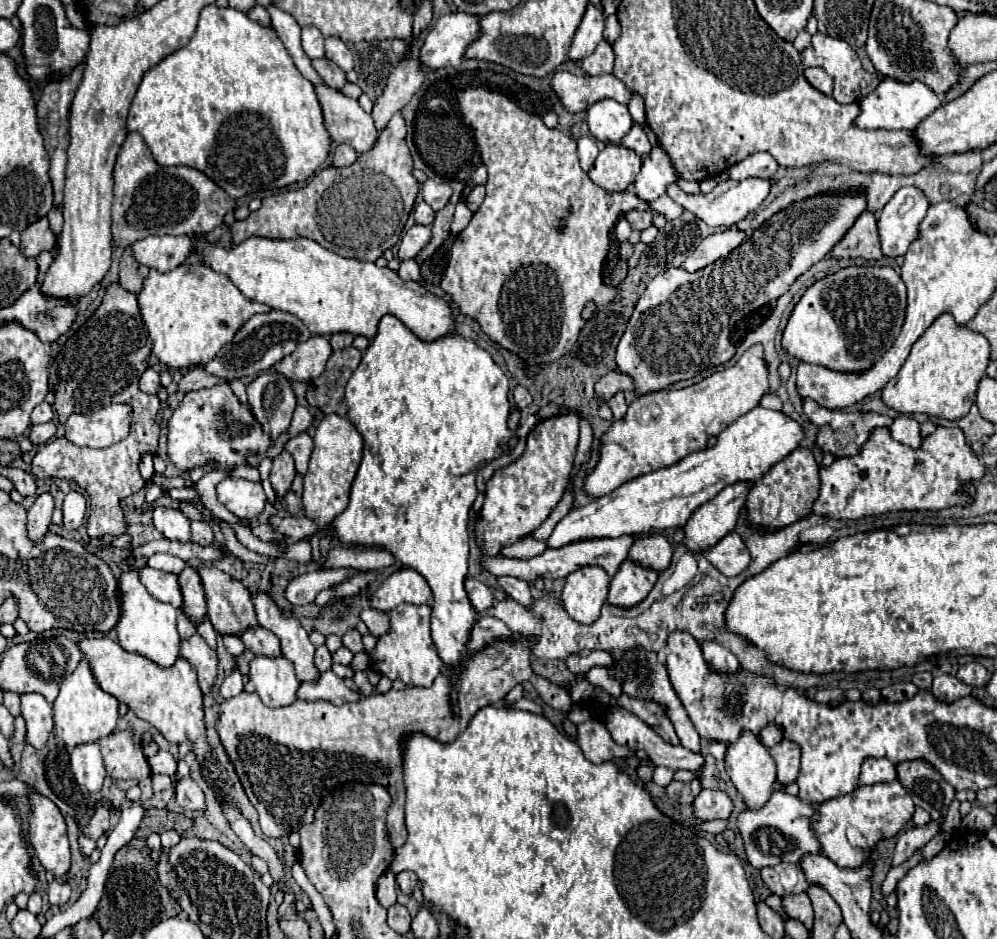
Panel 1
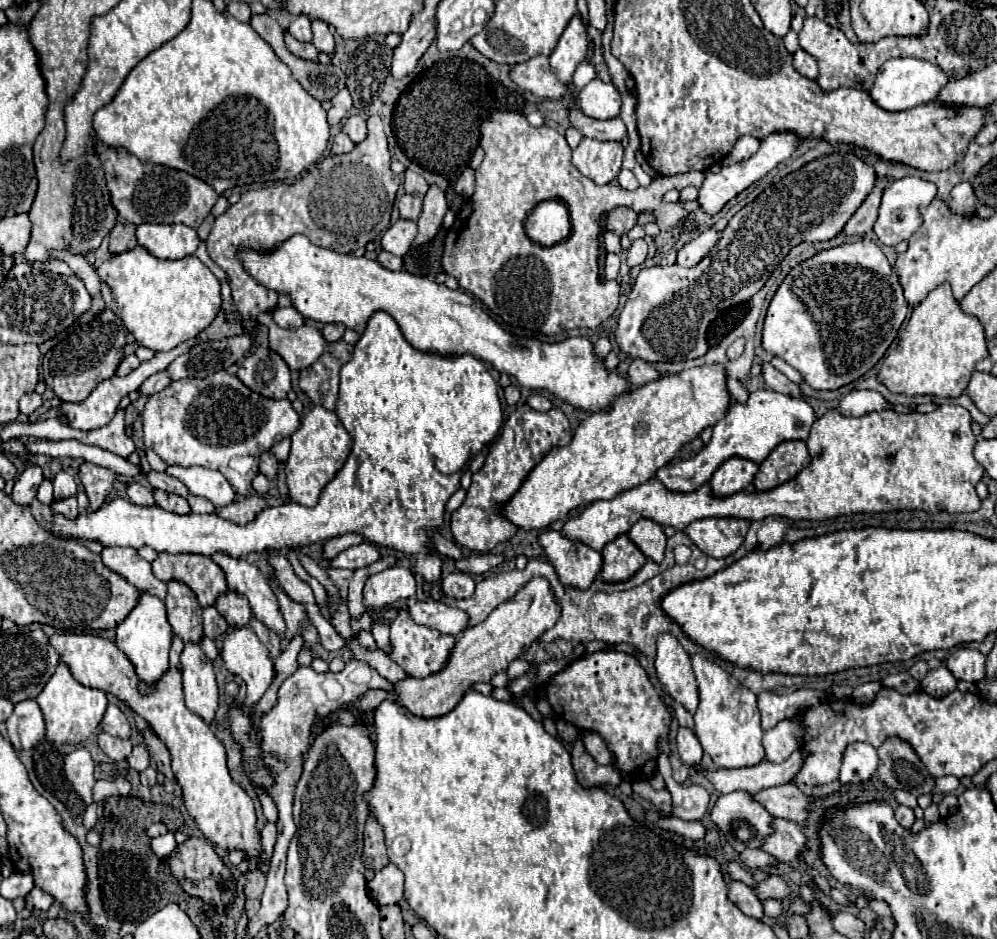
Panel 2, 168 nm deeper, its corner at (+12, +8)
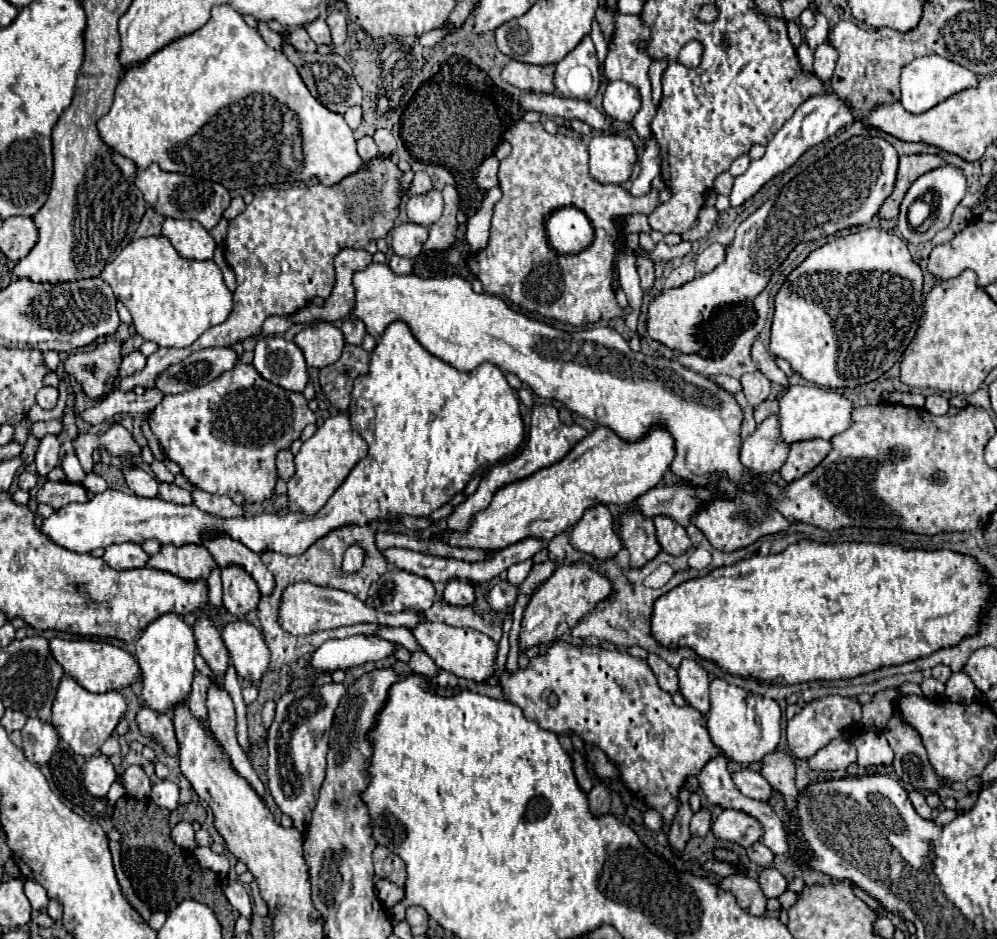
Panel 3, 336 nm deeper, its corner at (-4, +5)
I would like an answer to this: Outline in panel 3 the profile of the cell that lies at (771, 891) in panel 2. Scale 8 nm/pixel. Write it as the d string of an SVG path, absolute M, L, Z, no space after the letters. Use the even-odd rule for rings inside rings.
M774 867L762 869L758 875L758 883L766 897L780 897L786 891L786 879Z

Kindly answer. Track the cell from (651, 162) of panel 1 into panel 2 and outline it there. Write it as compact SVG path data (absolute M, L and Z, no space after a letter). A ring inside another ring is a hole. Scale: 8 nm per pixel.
M622 168L620 176L618 176L618 182L620 182L620 186L624 190L636 190L640 186L638 180L636 180L636 176L634 176L634 172L632 170L626 170L626 168Z

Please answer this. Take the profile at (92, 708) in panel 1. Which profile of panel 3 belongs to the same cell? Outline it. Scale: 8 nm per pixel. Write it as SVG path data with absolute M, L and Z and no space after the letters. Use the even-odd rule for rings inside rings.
M62 677L58 693L52 705L52 727L58 731L60 739L66 741L74 753L90 757L96 755L102 743L112 735L118 721L126 711L126 701L118 691L108 691L102 695L82 689L72 677Z

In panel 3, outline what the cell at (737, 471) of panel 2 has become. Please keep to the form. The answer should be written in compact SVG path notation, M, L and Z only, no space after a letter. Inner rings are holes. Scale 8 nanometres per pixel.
M770 415L744 439L740 459L754 473L770 477L784 465L788 451L790 445L780 441L780 417Z

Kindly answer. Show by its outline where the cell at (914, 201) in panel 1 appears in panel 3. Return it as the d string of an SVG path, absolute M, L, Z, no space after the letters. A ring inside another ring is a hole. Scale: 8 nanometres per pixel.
M942 165L942 167L938 167L938 169L932 169L932 171L924 173L922 177L918 177L918 179L912 183L912 187L908 189L908 193L906 193L906 197L904 197L902 205L900 205L898 229L900 229L902 237L904 237L908 243L916 243L916 245L918 245L918 243L928 243L940 229L944 229L944 227L950 223L954 209L958 207L958 203L960 203L960 201L964 199L964 195L966 195L966 189L968 189L968 187L966 187L966 177L964 177L962 169L958 169L958 167L954 167L954 165ZM928 191L932 191L932 197L934 197L934 213L936 213L936 215L934 215L934 221L932 221L930 229L924 231L924 233L920 233L920 231L916 231L916 229L910 227L906 215L908 215L908 207L910 207L916 199L924 197Z

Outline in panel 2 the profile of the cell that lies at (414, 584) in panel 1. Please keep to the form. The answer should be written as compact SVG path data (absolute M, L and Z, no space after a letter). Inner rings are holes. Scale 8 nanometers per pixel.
M390 566L370 576L364 586L364 606L372 610L386 608L414 596L416 596L416 580L412 570L404 566Z

